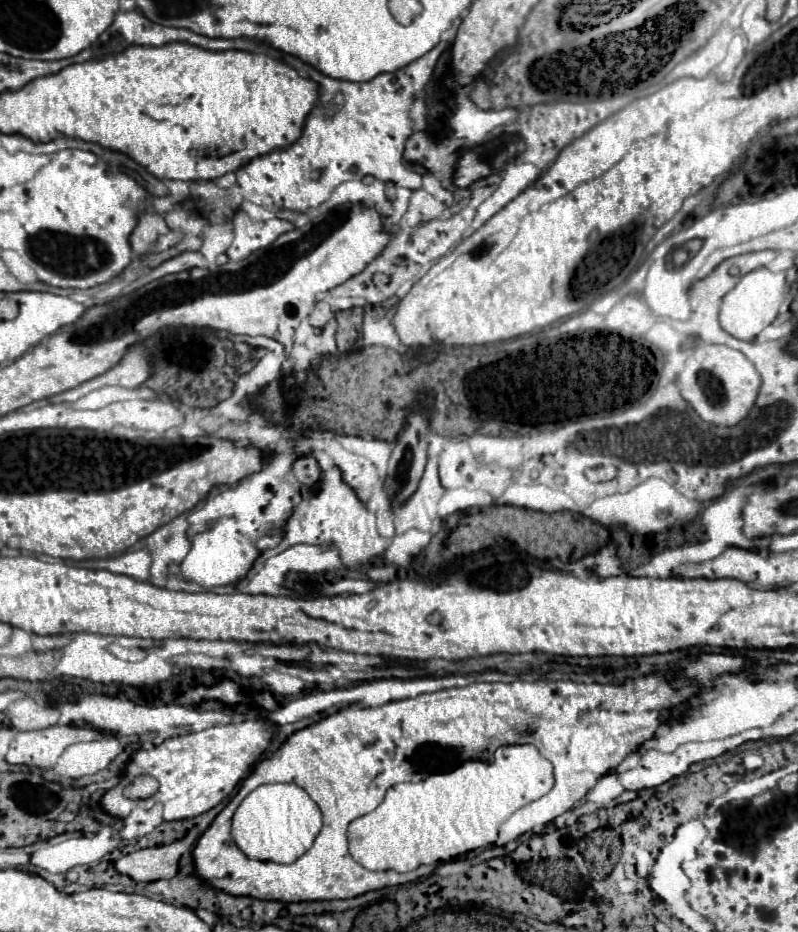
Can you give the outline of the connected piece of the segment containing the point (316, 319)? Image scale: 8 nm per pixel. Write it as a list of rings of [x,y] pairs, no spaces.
[[[319,301],[319,303],[315,305],[315,309],[313,309],[313,313],[309,315],[309,323],[311,323],[313,327],[325,327],[331,317],[333,317],[333,311],[331,311],[329,303],[327,303],[327,301]]]

